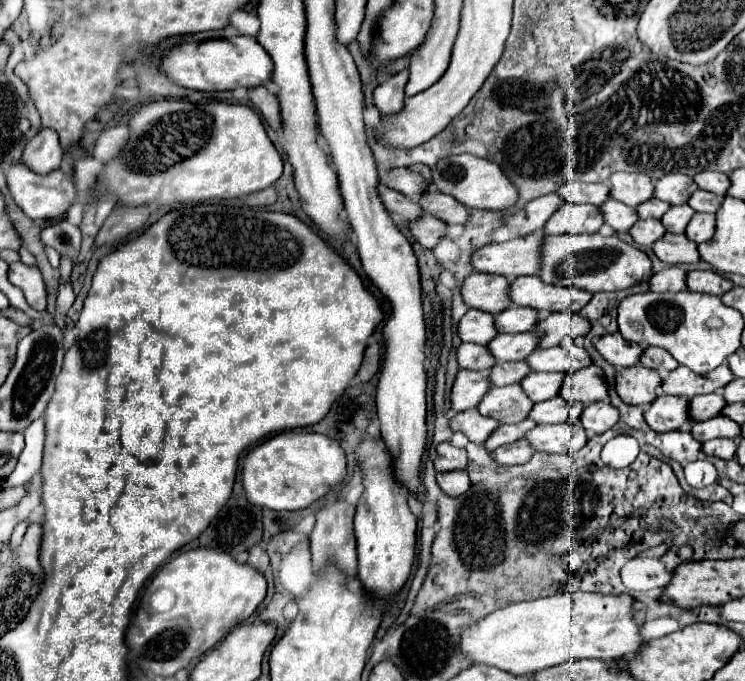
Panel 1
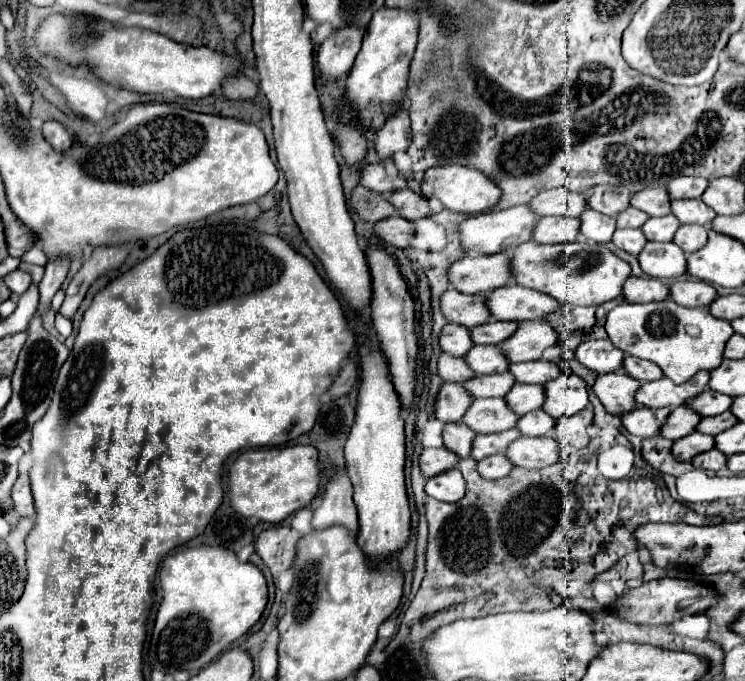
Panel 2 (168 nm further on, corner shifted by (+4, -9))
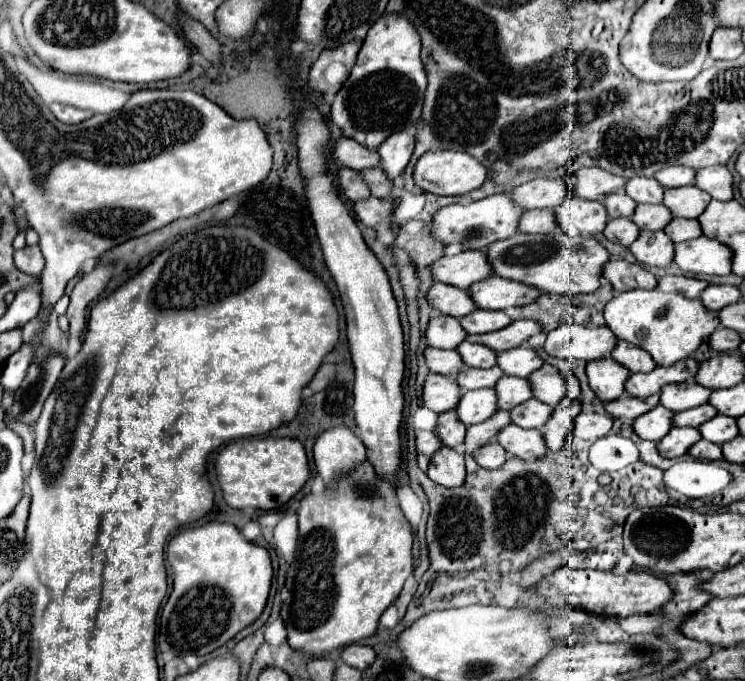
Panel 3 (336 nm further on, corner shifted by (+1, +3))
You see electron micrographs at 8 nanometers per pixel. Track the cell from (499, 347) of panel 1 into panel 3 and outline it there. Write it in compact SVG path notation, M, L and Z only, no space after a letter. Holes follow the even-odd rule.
M461 342L455 350L463 358L465 366L471 366L471 368L491 368L491 366L495 366L495 354L497 352L491 352L491 348L487 348L487 346Z

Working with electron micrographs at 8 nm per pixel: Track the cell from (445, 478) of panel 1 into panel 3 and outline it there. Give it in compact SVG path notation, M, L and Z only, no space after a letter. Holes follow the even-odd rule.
M443 446L431 458L427 474L435 484L441 484L447 488L461 486L465 480L465 458L453 448Z

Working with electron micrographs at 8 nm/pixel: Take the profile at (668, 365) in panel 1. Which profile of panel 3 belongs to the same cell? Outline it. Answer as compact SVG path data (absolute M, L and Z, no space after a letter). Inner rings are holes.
M617 340L617 346L611 350L611 358L623 364L629 372L651 372L657 366L649 352L627 344L625 340Z

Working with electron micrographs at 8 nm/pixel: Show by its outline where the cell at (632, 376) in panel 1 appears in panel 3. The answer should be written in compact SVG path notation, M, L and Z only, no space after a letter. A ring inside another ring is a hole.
M599 358L587 362L587 380L591 390L597 394L601 402L609 402L619 398L625 390L623 384L627 380L627 368L615 362L613 358Z

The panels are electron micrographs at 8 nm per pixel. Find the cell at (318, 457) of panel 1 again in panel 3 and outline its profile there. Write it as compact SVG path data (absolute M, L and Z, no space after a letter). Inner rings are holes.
M243 438L225 446L215 458L215 474L223 498L231 508L273 510L287 504L307 482L309 464L305 448L293 438Z

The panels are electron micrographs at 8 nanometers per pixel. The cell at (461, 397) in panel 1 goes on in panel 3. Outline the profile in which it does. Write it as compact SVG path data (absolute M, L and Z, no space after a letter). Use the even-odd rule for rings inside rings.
M429 374L423 384L423 406L441 414L453 410L461 398L459 386L453 378L441 374Z

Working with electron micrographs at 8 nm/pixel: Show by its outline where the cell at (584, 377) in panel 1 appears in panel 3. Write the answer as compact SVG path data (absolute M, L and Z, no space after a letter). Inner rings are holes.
M543 364L539 370L531 372L531 376L527 378L533 390L533 398L549 404L549 406L557 406L563 398L565 398L565 378L557 372L555 366Z

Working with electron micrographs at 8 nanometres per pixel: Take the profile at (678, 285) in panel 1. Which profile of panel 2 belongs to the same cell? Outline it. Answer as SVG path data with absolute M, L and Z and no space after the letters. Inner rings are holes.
M630 276L624 284L624 298L628 302L654 302L668 298L670 288L658 278L636 278Z

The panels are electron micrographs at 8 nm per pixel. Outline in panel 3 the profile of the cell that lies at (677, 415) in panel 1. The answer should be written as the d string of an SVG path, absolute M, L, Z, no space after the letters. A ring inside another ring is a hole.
M621 394L619 400L611 400L611 402L605 402L605 412L613 418L637 418L641 416L643 412L649 412L651 408L655 408L659 404L657 400L659 396L649 396L645 400L637 400L637 398L631 398L627 394Z

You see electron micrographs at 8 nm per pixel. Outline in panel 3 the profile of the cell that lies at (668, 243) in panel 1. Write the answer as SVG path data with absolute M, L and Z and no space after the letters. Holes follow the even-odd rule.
M663 230L659 232L641 232L639 238L629 246L639 264L645 266L669 266L673 260L673 240L667 240Z

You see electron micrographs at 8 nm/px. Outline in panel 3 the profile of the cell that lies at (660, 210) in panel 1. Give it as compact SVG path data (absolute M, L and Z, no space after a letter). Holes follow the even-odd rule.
M619 190L615 194L607 194L603 198L603 206L605 206L609 218L623 218L623 216L627 218L627 216L631 216L631 212L635 210L637 204L623 190Z

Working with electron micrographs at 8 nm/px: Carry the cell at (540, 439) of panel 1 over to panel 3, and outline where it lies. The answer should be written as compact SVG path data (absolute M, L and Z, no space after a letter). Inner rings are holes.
M507 424L497 434L497 442L509 454L513 454L521 460L537 460L547 452L543 434L539 430L525 430L525 428L519 428L515 424Z

